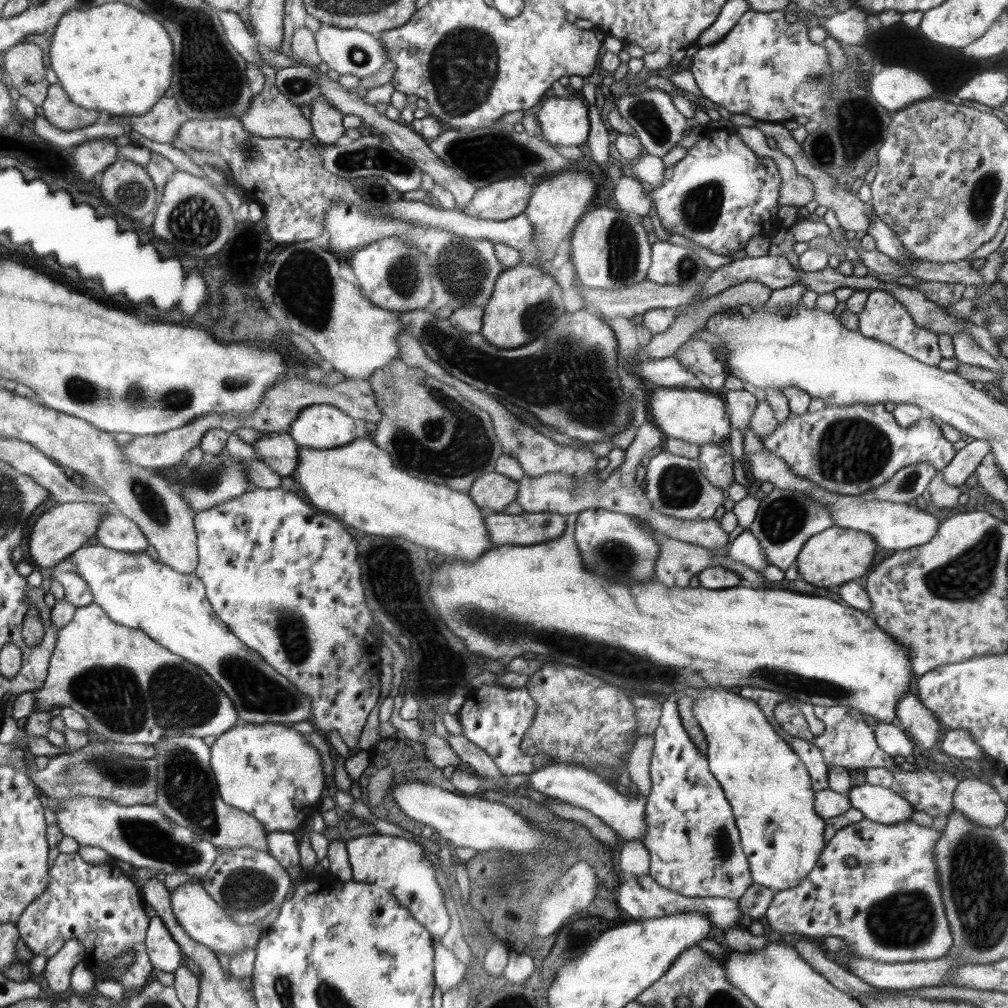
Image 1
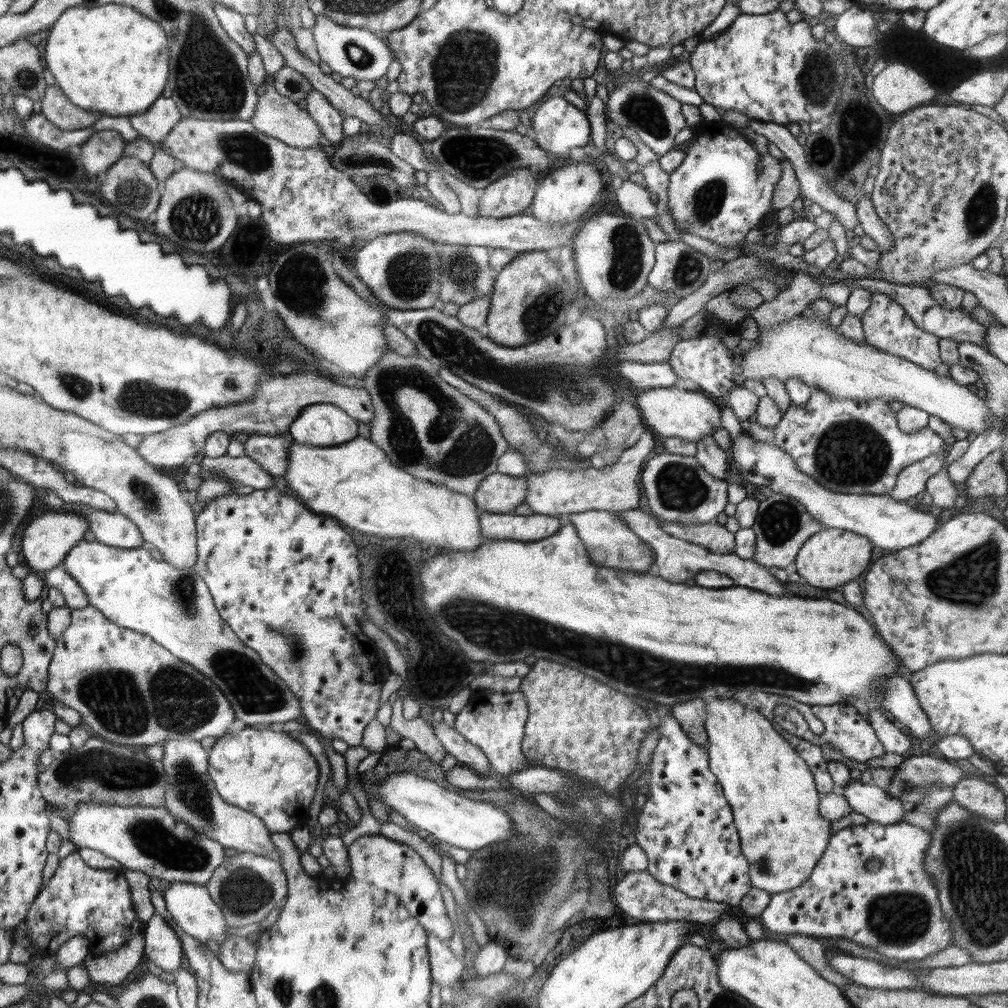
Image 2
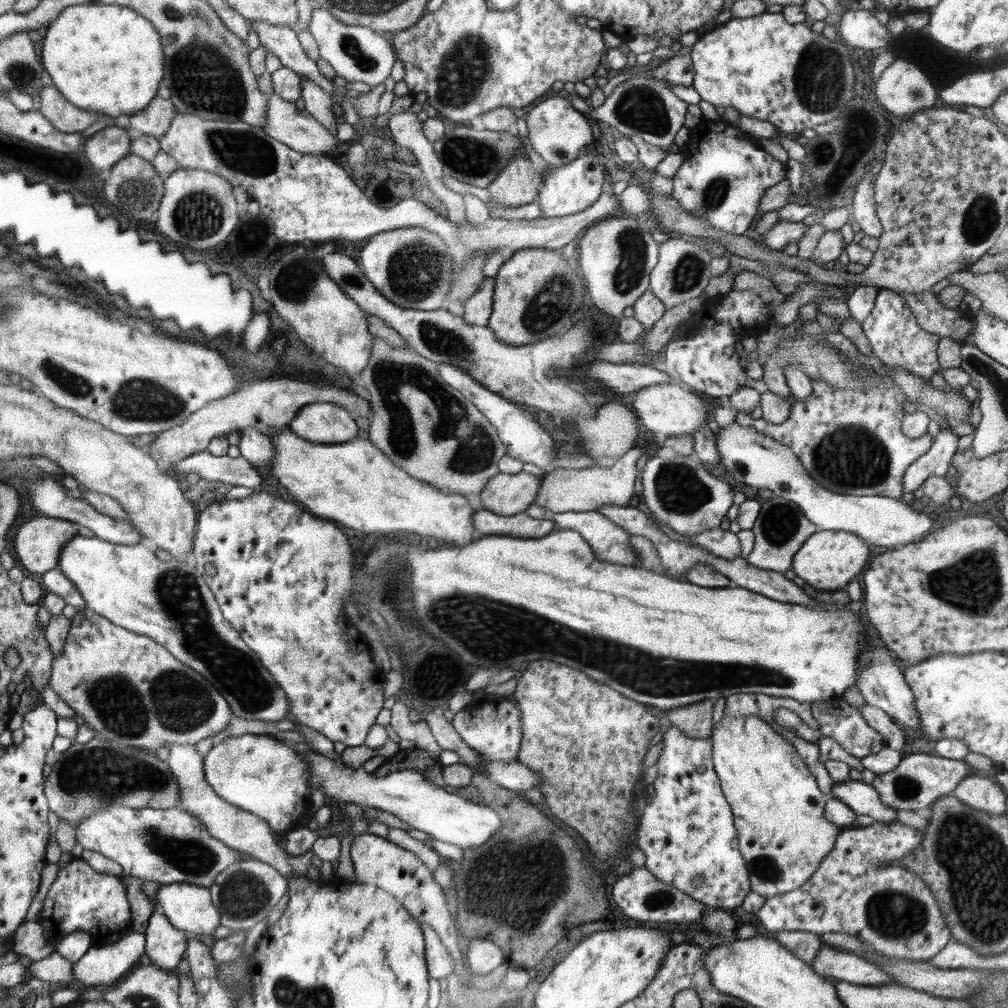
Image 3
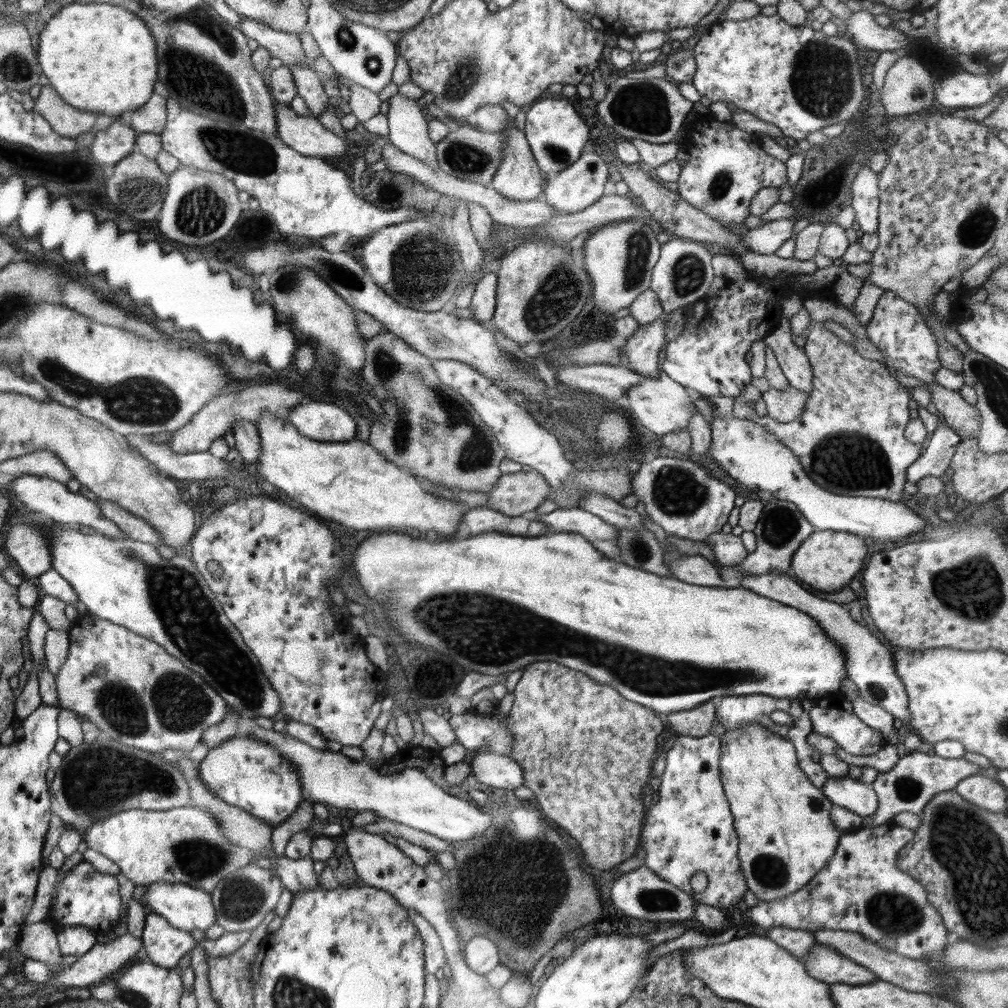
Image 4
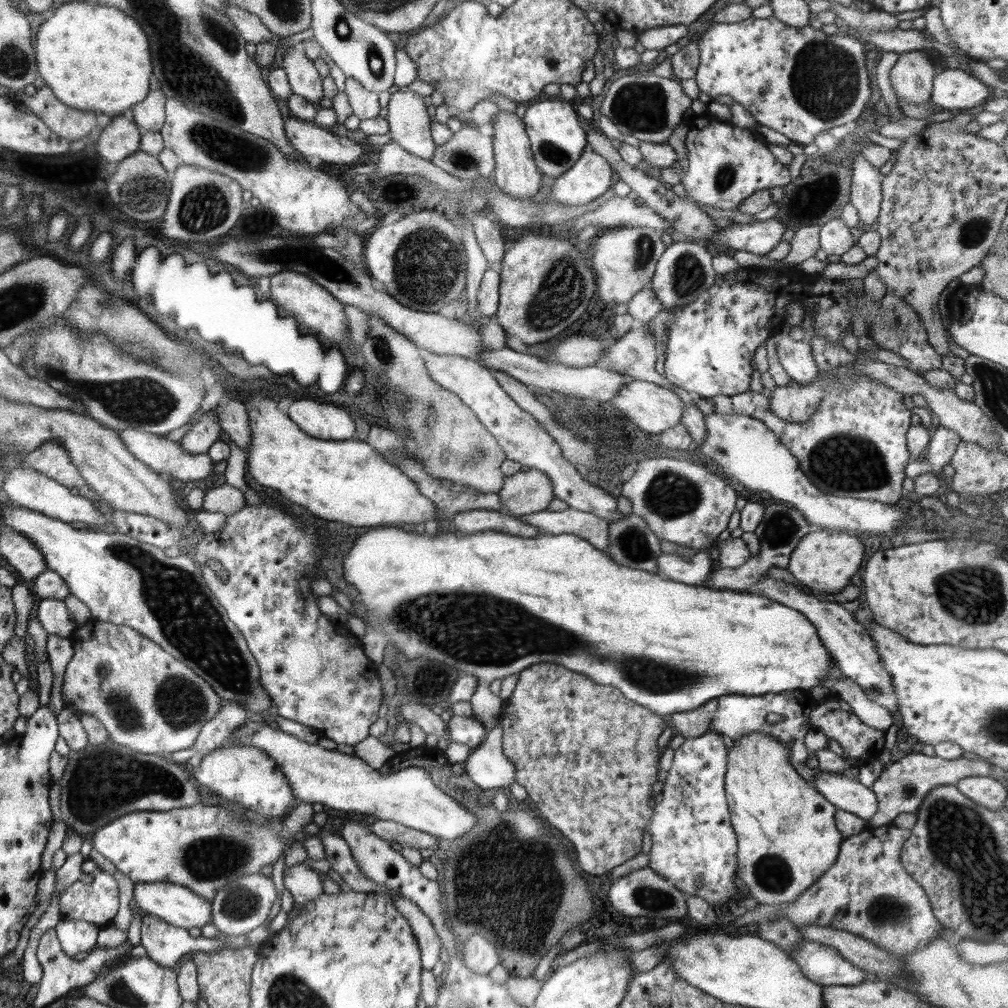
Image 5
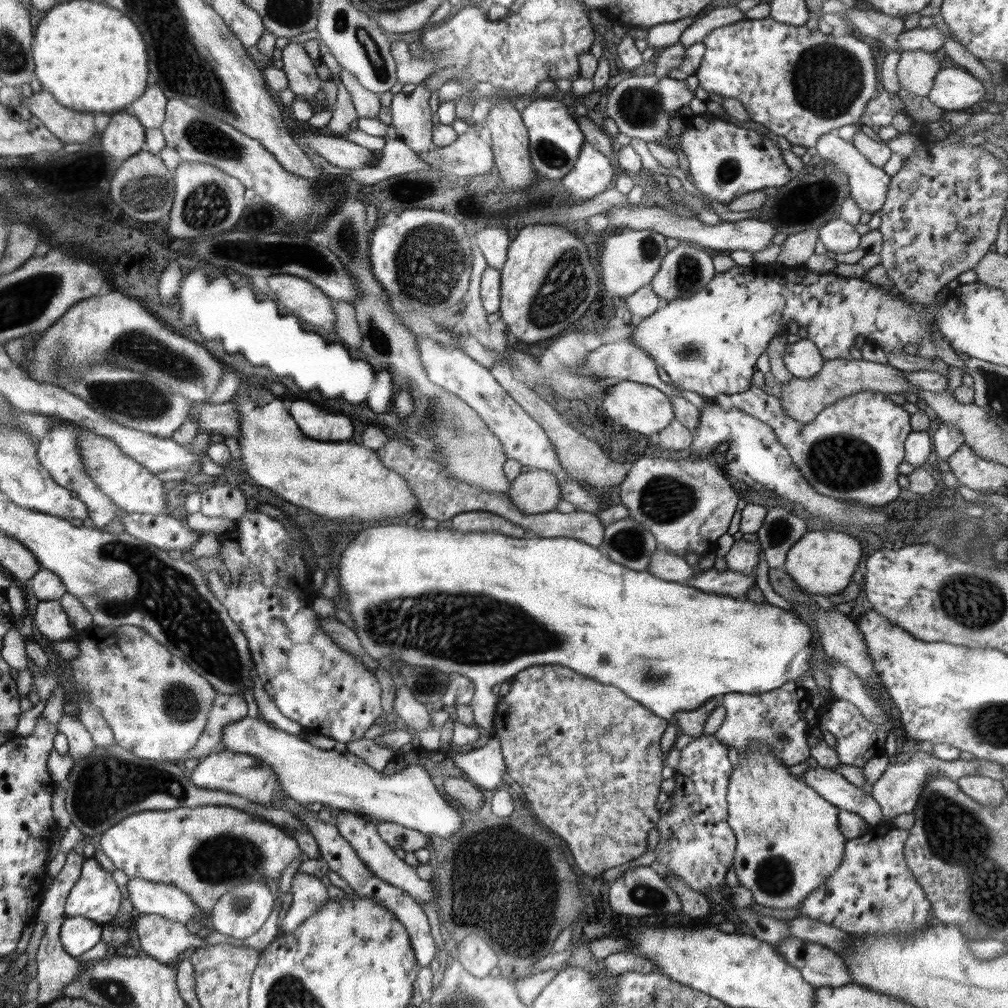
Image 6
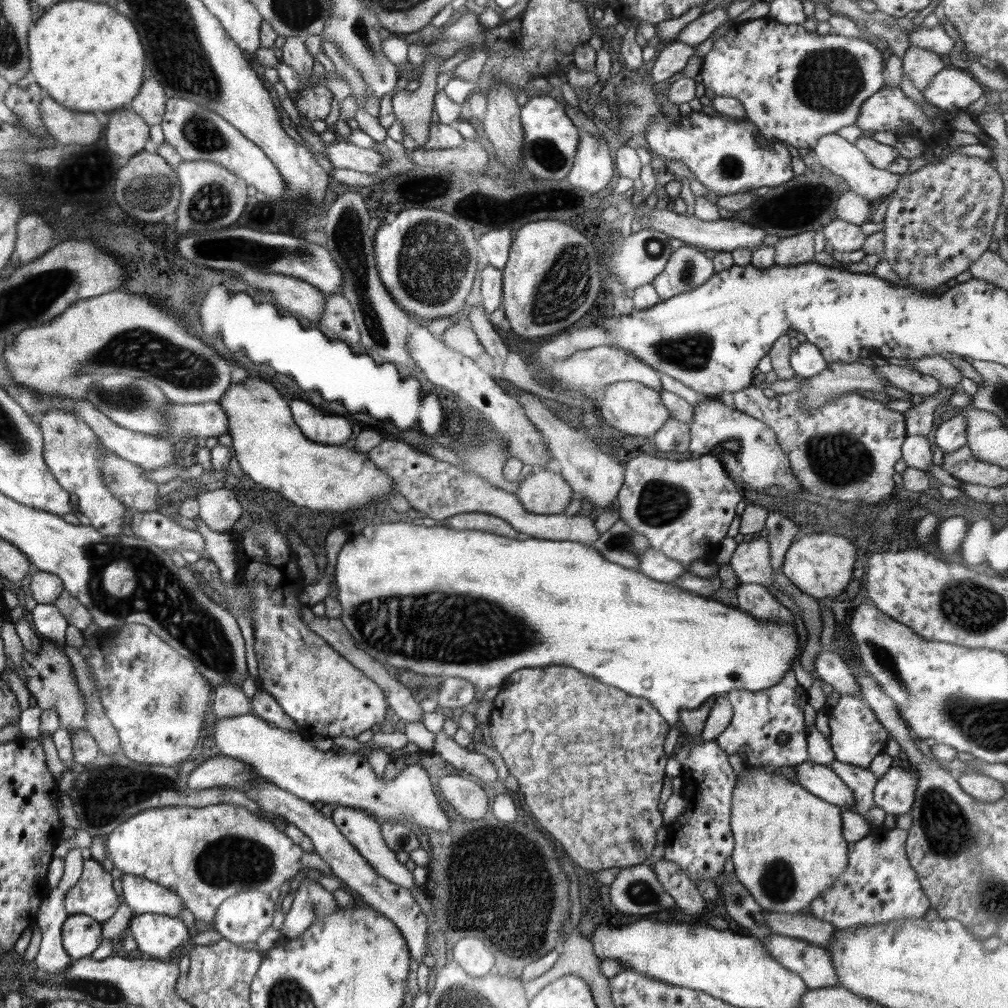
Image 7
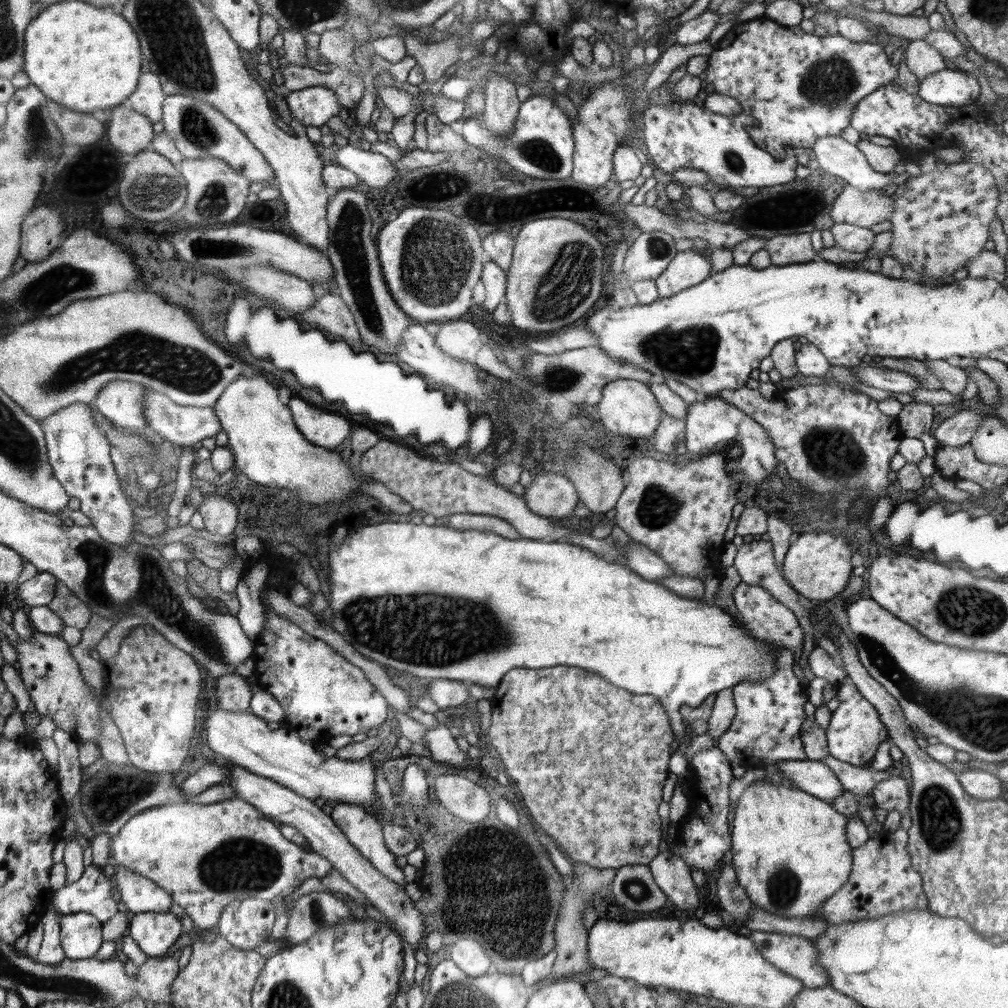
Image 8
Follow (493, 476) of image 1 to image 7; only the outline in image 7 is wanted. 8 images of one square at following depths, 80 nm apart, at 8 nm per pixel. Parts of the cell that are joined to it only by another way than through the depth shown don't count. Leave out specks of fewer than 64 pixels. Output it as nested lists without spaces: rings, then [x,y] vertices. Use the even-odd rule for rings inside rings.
[[[534,468],[534,472],[518,482],[515,494],[526,512],[540,515],[563,514],[575,498],[564,477],[546,468]]]

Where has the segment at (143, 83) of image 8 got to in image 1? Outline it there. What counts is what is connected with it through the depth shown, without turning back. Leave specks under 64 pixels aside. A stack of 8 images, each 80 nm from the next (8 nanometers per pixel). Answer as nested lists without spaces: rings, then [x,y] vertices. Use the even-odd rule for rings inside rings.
[[[160,97],[158,102],[142,116],[130,115],[131,130],[138,136],[149,138],[157,143],[174,142],[179,128],[188,120],[176,106],[174,98]]]

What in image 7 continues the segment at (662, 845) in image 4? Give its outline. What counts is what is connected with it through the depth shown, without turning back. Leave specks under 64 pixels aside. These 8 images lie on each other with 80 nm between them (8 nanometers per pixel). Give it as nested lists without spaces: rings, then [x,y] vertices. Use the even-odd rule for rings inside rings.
[[[703,741],[690,749],[686,761],[681,764],[680,775],[684,782],[681,794],[686,807],[673,822],[663,827],[666,831],[663,858],[680,866],[694,884],[700,879],[717,880],[724,871],[724,861],[733,853],[730,817],[732,793],[737,780],[728,757],[716,741]]]

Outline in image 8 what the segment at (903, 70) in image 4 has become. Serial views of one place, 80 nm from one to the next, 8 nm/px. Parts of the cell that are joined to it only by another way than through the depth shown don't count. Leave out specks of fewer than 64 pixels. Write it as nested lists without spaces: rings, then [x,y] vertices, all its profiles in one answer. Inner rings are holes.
[[[922,39],[910,41],[905,58],[906,65],[919,82],[946,69],[944,58],[940,55],[940,52]]]

